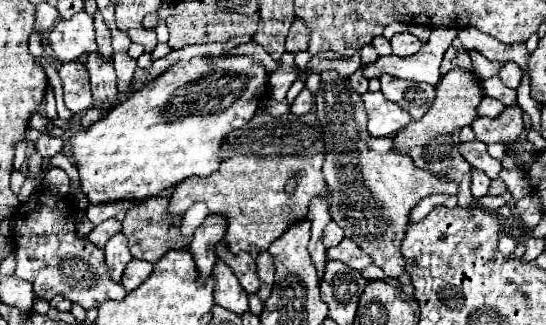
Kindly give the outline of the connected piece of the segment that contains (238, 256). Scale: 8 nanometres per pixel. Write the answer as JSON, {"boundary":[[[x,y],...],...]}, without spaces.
{"boundary":[[[221,242],[215,247],[215,253],[221,261],[225,261],[233,269],[233,273],[237,275],[239,283],[243,285],[243,289],[247,293],[255,293],[259,289],[259,279],[257,279],[257,273],[255,273],[255,259],[247,251],[231,253]]]}

